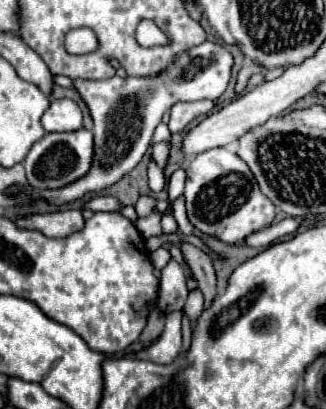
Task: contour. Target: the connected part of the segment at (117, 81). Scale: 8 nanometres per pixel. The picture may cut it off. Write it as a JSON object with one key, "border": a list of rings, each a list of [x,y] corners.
{"border":[[[200,44],[188,52],[176,56],[176,60],[156,76],[112,76],[106,80],[72,80],[74,90],[86,102],[90,116],[94,120],[94,168],[90,176],[70,184],[70,188],[60,188],[58,192],[26,188],[34,198],[46,198],[54,204],[64,204],[82,198],[86,192],[102,192],[108,186],[116,184],[124,174],[128,174],[146,154],[156,126],[162,122],[164,112],[168,112],[176,102],[194,102],[194,100],[216,100],[228,86],[232,54],[218,44]]]}

